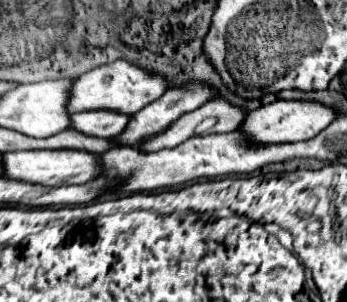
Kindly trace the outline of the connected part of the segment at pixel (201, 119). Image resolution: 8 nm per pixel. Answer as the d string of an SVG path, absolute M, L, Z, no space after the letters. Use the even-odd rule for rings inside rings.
M223 99L207 101L191 113L181 115L175 123L171 123L163 133L149 137L139 145L141 151L153 153L161 149L173 149L183 141L195 135L213 135L213 133L229 133L235 131L237 125L245 119L247 111L229 105Z

